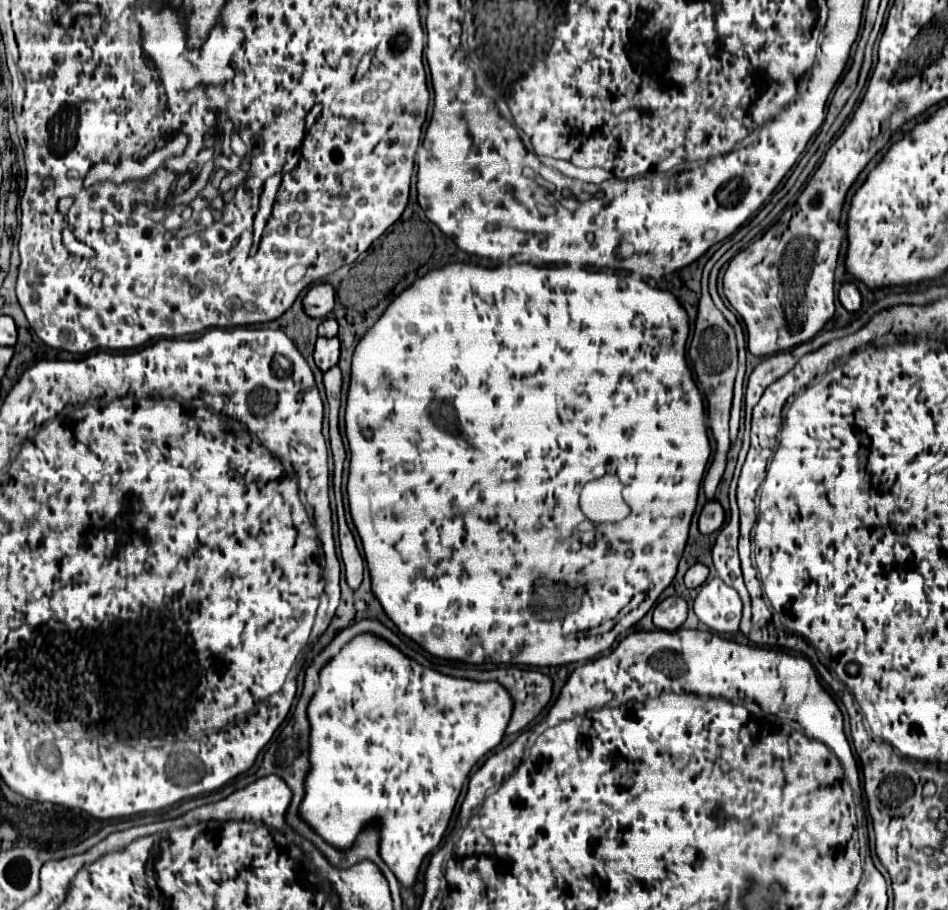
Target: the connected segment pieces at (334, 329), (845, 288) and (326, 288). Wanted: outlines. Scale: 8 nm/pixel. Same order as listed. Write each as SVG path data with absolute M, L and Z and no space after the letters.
M334 318L324 320L324 322L320 324L320 328L318 328L318 334L324 336L324 338L334 338L334 336L338 334L338 322L336 322Z
M844 282L842 288L840 288L840 292L838 292L838 296L840 296L842 306L844 306L848 312L856 312L856 310L860 308L862 298L860 298L860 290L858 290L856 282Z
M314 284L302 300L304 312L310 318L326 318L326 314L330 314L334 308L334 298L334 288L330 284Z

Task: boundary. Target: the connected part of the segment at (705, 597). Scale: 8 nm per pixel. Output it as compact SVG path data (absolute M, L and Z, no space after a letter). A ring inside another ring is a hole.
M720 578L708 580L698 598L694 600L694 612L702 624L718 634L738 632L742 618L742 600L734 588L726 586Z

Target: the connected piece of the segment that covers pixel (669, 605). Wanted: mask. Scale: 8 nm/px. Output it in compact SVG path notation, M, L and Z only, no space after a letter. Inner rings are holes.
M670 596L654 608L654 626L660 630L678 630L686 620L686 600L680 596Z

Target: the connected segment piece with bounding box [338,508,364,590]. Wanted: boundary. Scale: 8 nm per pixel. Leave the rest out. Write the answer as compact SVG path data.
M338 508L338 522L340 522L340 554L342 554L342 560L344 560L344 574L346 574L346 582L352 590L356 590L362 582L362 568L364 568L364 562L362 562L362 556L356 548L356 542L354 542L354 536L350 532L350 528L346 526L346 518L344 518L344 510Z

